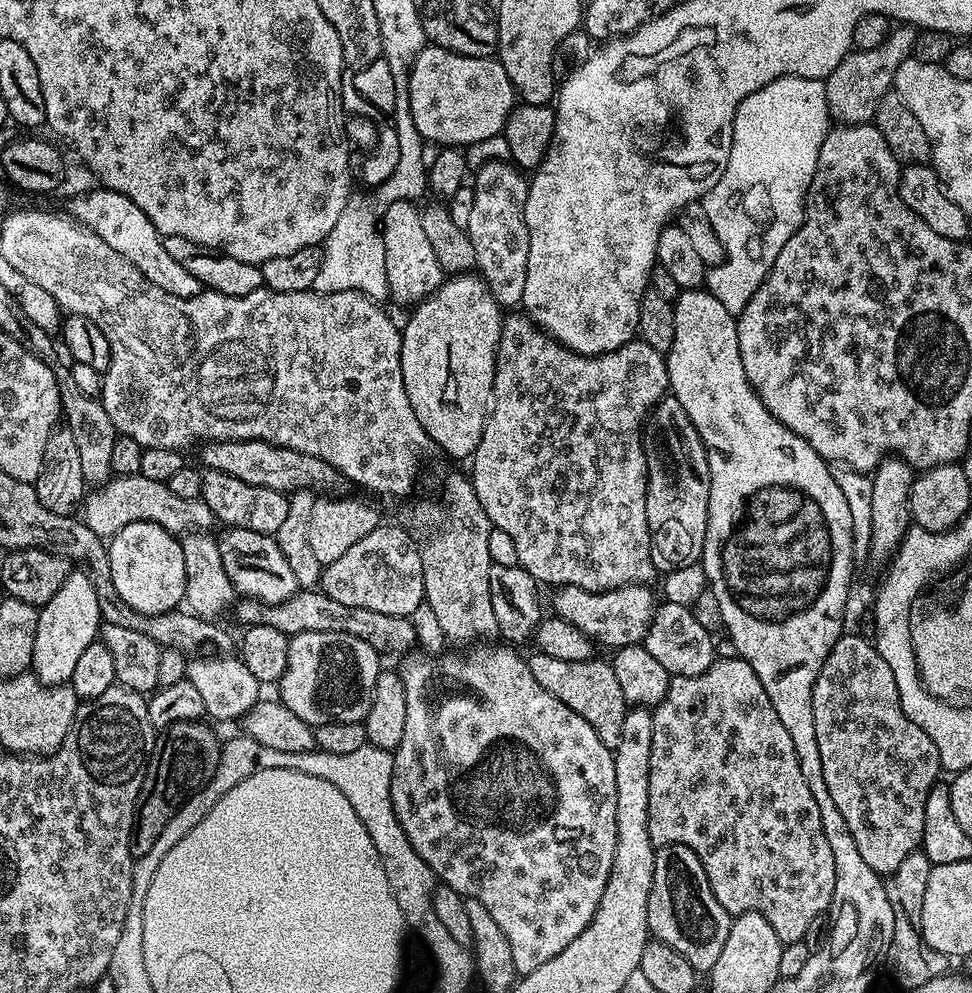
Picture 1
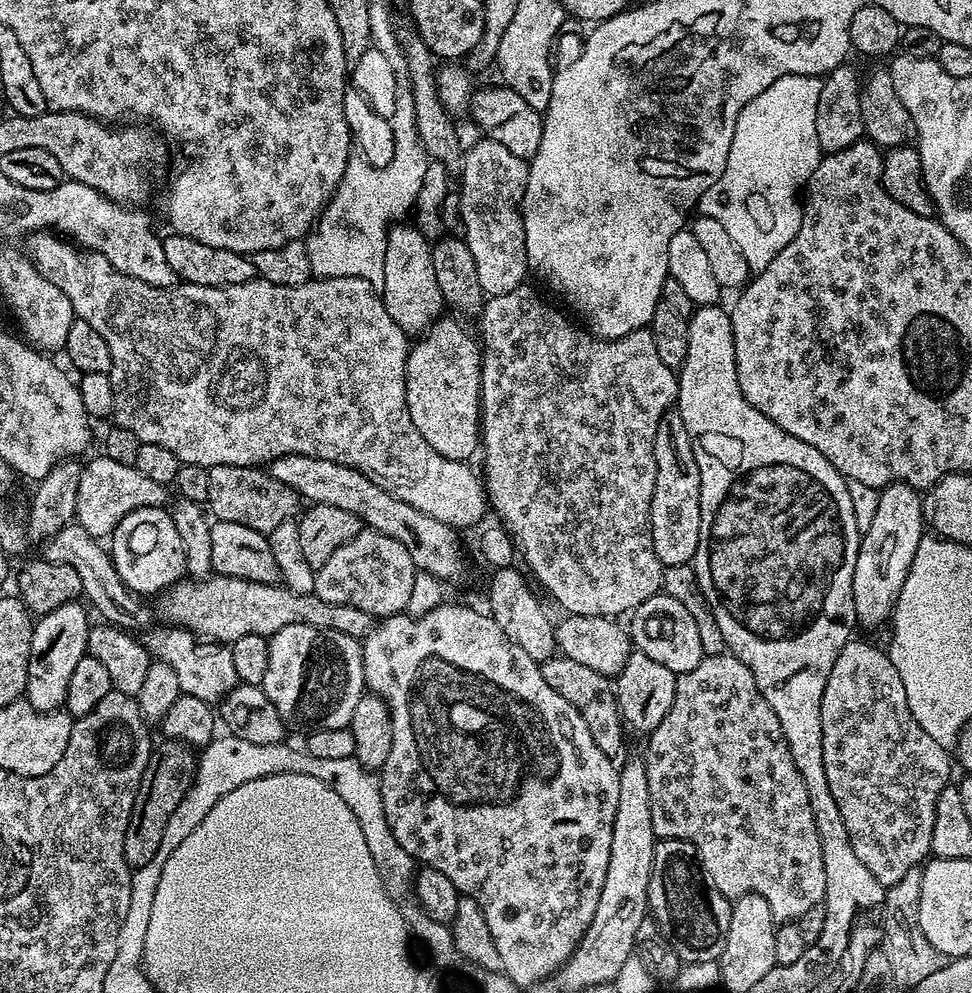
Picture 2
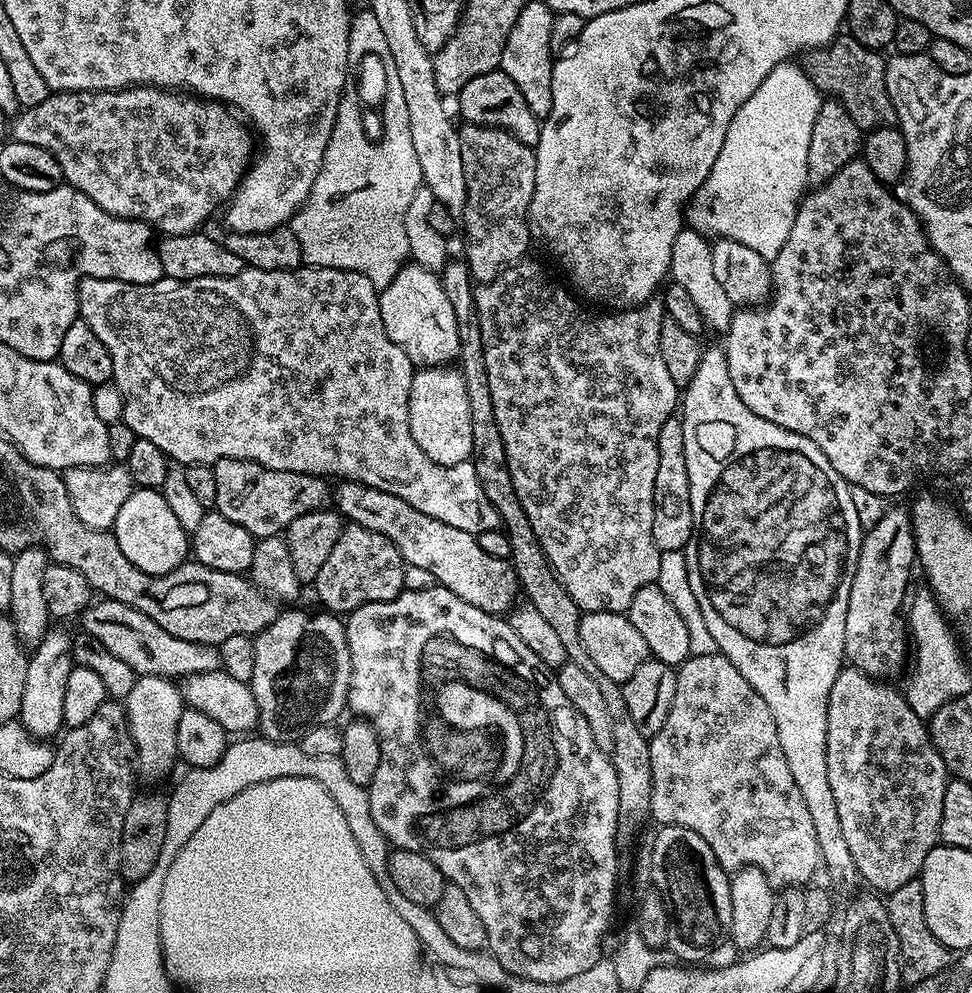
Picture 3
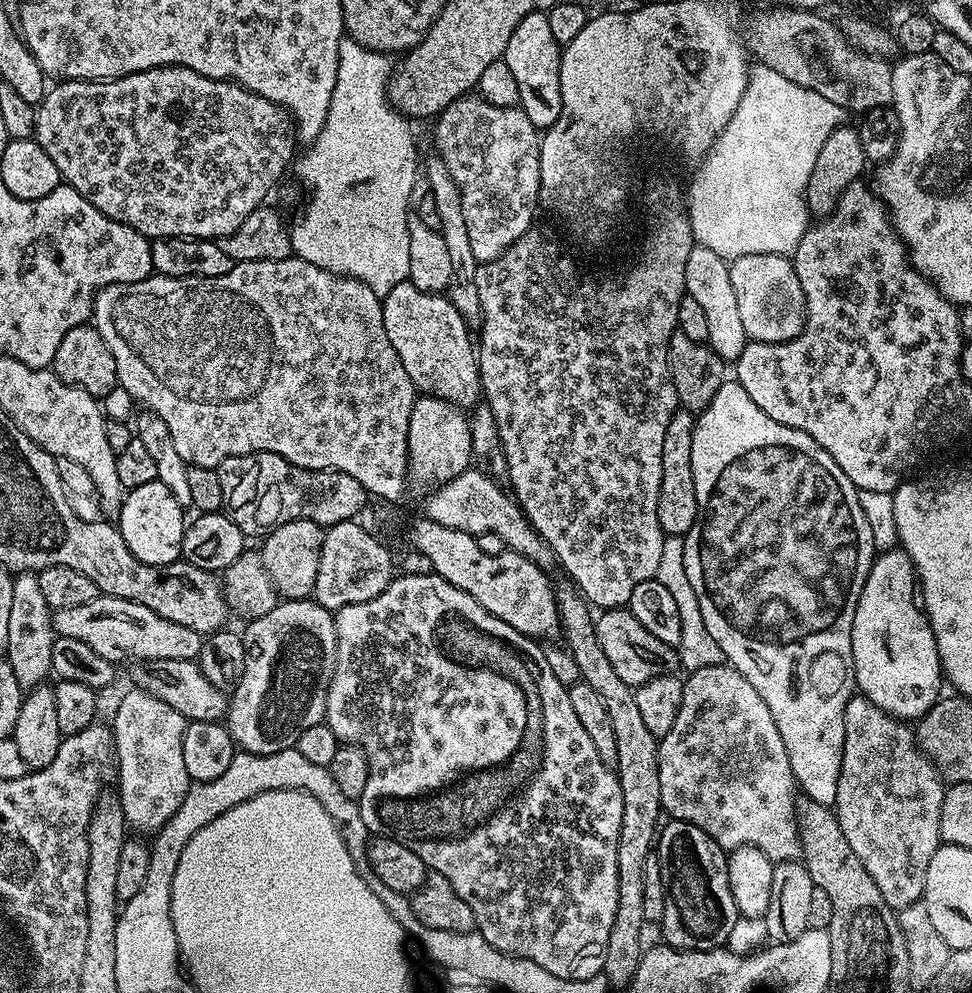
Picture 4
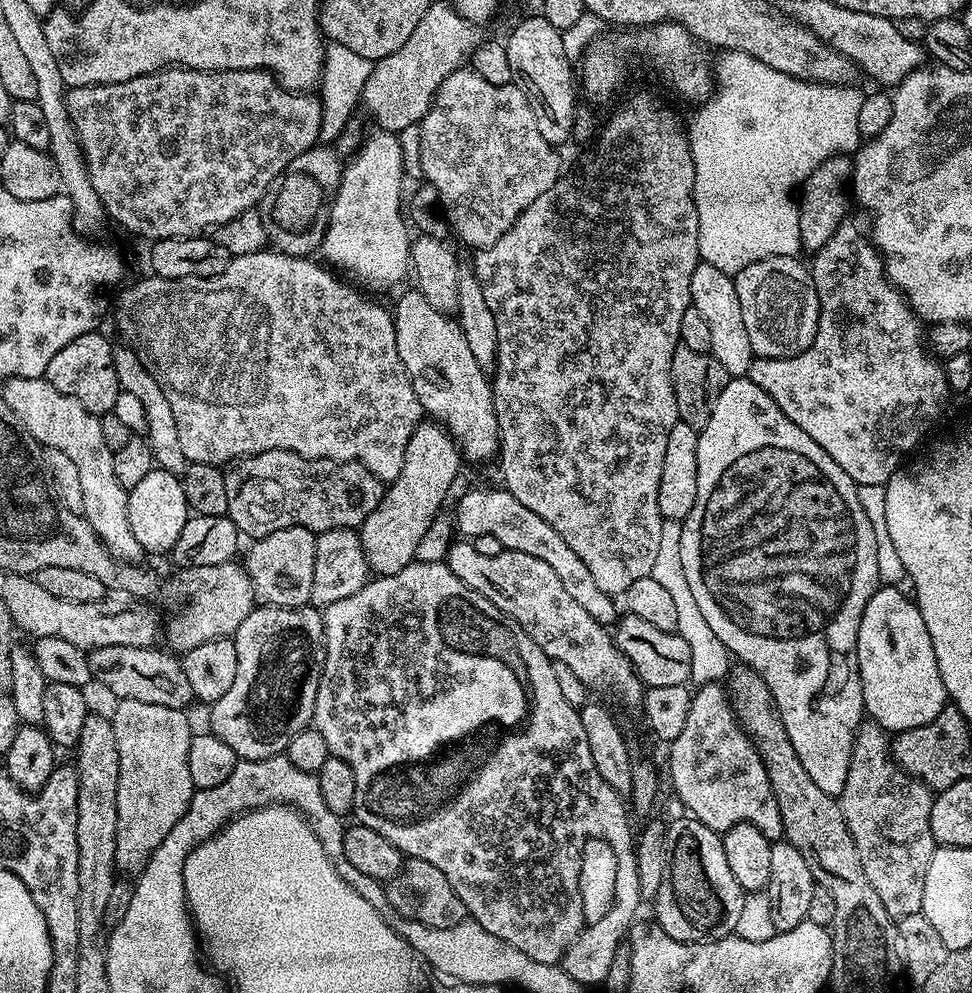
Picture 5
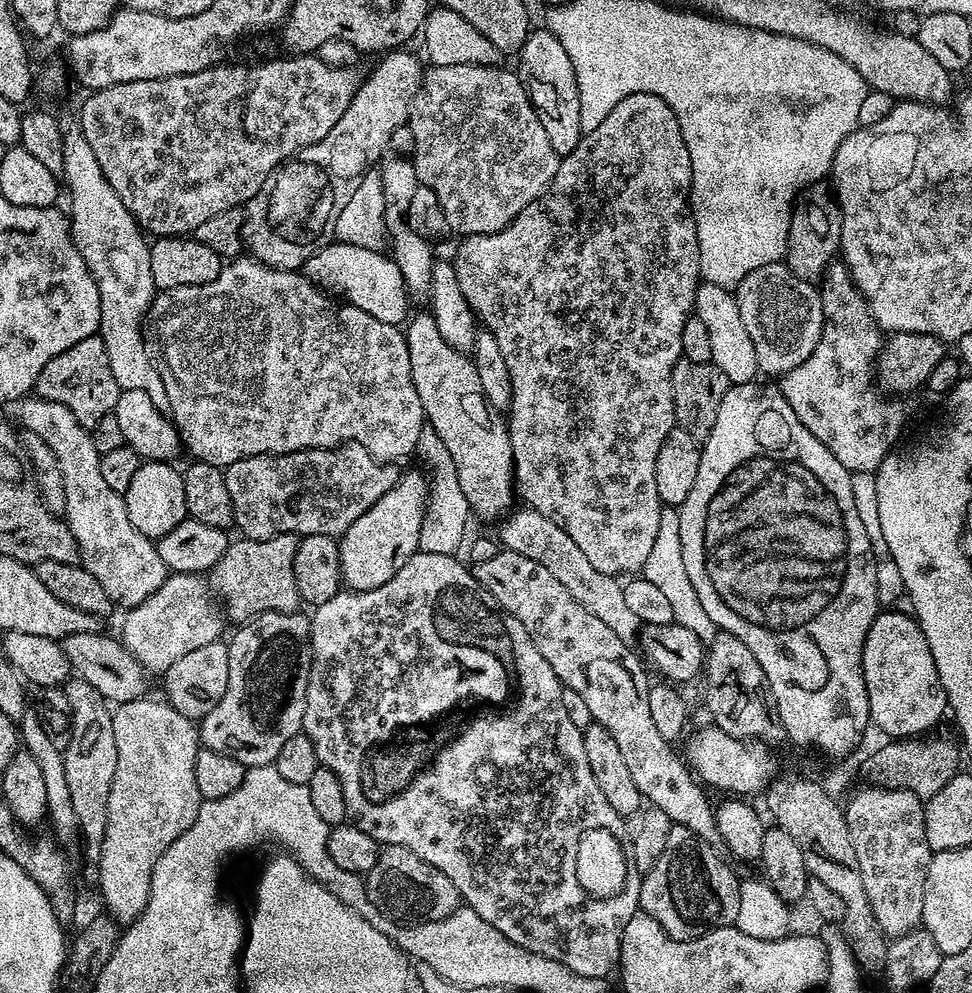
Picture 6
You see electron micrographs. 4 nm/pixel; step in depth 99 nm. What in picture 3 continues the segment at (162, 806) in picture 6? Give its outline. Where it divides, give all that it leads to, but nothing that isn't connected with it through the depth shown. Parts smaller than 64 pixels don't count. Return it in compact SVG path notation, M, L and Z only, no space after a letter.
M141 676L134 682L126 701L128 729L136 747L135 763L141 777L160 780L178 764L178 718L186 705L179 687L166 676Z

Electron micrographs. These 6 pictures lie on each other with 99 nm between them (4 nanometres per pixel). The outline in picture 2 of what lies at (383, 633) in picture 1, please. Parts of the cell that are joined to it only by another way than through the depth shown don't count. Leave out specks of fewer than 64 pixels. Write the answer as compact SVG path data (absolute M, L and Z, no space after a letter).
M215 574L203 578L185 578L179 584L171 584L165 592L155 597L154 612L169 625L186 628L205 641L229 646L238 638L246 638L246 634L269 637L282 630L282 626L295 624L318 626L318 630L338 630L338 634L353 636L359 641L363 641L374 627L374 618L366 614L366 610L358 610L358 606L325 602L315 592L298 594L280 582L263 584Z

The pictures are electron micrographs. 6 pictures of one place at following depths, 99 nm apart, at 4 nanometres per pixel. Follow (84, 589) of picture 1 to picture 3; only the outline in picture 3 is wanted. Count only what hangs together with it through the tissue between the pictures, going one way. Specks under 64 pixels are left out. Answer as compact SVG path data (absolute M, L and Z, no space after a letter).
M50 630L35 645L28 658L26 686L22 689L22 706L18 717L18 723L27 730L28 735L45 742L51 741L51 736L56 736L59 732L61 735L64 728L62 709L66 699L66 681L70 678L73 667L72 636L69 633Z

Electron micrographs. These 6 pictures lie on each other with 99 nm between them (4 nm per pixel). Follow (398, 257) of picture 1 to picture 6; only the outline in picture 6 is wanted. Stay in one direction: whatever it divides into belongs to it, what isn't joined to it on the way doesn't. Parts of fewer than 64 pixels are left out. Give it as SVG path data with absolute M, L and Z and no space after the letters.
M424 310L421 316L415 316L407 321L404 337L410 350L410 374L414 378L414 390L418 390L418 398L422 398L425 421L434 434L442 438L446 450L450 450L450 458L454 458L458 482L462 485L462 494L466 494L469 509L484 520L499 521L513 511L518 500L516 470L505 417L492 408L486 394L482 394L482 382L478 382L478 370L472 364L471 355L454 350L454 346L442 338L438 326L434 326L431 311Z

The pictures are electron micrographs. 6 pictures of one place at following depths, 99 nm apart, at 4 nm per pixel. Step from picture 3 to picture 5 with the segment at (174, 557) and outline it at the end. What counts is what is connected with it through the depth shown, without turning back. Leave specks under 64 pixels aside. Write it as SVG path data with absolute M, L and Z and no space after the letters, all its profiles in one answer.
M159 466L153 467L152 472L146 474L146 478L142 478L142 482L138 482L138 486L134 486L129 491L128 525L134 534L134 538L138 538L138 546L145 553L171 553L174 542L178 542L178 534L182 534L182 526L186 526L189 515L190 509L186 502L186 494L184 493L184 481L177 473L168 472Z

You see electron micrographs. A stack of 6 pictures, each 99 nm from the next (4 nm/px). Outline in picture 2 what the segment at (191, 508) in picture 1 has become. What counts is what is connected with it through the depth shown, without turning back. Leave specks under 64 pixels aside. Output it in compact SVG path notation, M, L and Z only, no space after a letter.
M97 454L89 464L85 463L82 467L74 520L91 536L108 538L118 526L118 522L126 518L126 514L139 508L158 508L167 505L168 492L169 489L165 485L146 478L146 474L142 474L142 470L138 470L135 464L122 466L122 462L114 462L114 458Z

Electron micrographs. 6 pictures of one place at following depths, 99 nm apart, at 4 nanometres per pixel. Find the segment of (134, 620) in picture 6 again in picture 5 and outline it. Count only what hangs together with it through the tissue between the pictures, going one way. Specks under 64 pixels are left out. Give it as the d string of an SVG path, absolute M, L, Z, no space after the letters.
M229 562L218 566L182 568L175 574L177 575L176 590L180 595L188 596L188 601L181 606L180 612L174 613L169 618L168 624L166 620L163 625L162 636L165 641L168 639L167 647L173 653L183 654L194 650L194 646L202 646L202 642L235 637L238 626L242 626L242 622L246 622L246 618L252 613L253 607L257 603L248 571L239 563Z

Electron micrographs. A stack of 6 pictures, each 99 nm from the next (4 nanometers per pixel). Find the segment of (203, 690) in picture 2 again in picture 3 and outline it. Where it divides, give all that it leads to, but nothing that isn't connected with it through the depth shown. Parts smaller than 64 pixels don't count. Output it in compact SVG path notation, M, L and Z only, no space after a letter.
M100 598L82 613L83 631L94 634L110 654L122 658L135 672L141 676L166 676L183 678L190 674L206 674L220 668L220 649L215 644L199 644L186 642L186 638L174 638L174 634L166 634L154 618L146 618L138 610L126 606L117 600Z

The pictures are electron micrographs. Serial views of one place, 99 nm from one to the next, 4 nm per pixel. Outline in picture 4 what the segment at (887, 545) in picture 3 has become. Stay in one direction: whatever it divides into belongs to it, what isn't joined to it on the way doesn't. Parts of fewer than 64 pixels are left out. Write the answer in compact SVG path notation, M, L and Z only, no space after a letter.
M899 546L881 551L872 562L872 569L862 586L858 606L854 610L852 627L852 669L856 675L859 695L866 697L874 706L886 710L886 714L897 716L905 722L915 722L927 714L942 695L942 673L938 646L917 600L918 577L912 560Z

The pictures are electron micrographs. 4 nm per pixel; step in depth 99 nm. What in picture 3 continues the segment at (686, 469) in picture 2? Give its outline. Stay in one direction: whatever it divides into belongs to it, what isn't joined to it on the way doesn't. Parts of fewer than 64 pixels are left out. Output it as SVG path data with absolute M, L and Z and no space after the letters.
M674 414L666 422L662 422L662 430L658 434L658 478L654 478L654 542L659 546L661 553L666 551L683 552L692 536L692 511L690 510L690 474L686 474L686 438L682 434L682 419Z

